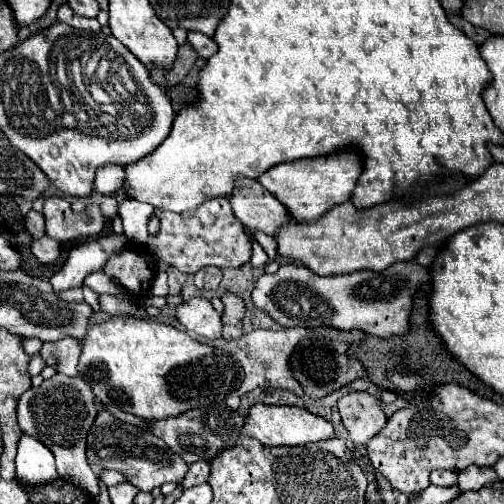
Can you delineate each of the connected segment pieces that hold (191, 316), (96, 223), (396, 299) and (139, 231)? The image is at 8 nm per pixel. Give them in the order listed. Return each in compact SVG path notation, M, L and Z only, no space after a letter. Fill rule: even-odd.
M189 298L177 306L177 320L201 338L221 338L221 314L205 298Z
M49 196L43 210L47 236L59 242L77 240L81 236L99 236L105 228L105 216L99 204L89 204L81 214L71 210L71 204L61 196Z
M415 260L395 262L393 266L375 272L375 270L357 270L351 274L333 274L319 276L307 270L305 266L283 264L275 274L263 274L253 288L253 304L267 312L273 320L277 320L283 328L293 326L333 326L337 330L361 330L371 336L387 338L393 334L407 334L409 318L413 310L413 296L417 294L421 284L431 282L431 270L419 266Z
M123 200L119 204L119 216L123 220L123 228L125 228L125 236L143 246L147 242L147 222L153 216L153 206L143 204L143 202L133 202L133 200Z

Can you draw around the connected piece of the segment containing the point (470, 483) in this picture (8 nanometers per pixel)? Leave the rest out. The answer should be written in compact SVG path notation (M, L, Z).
M469 466L469 468L461 470L457 476L459 476L459 488L461 488L461 492L481 490L483 486L500 480L492 467L485 466L483 468L481 466Z

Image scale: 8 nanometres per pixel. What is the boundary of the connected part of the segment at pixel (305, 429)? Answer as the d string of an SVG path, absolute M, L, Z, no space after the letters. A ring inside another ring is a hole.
M255 404L247 416L245 430L241 430L247 436L257 438L265 446L305 446L315 444L333 438L333 424L321 416L311 414L305 408L297 406L267 406L267 404Z

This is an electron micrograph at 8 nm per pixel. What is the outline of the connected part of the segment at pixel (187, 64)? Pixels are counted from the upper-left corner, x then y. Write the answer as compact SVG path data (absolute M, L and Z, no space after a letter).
M185 42L183 46L179 46L173 70L169 70L169 74L165 74L165 78L171 80L171 86L179 84L193 70L195 60L197 60L197 52L193 50L193 46L189 42Z

